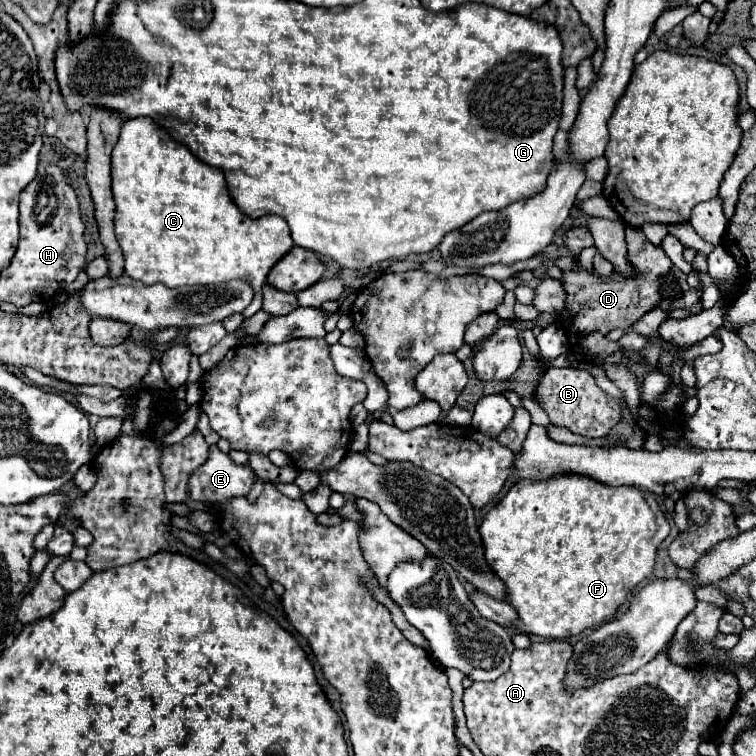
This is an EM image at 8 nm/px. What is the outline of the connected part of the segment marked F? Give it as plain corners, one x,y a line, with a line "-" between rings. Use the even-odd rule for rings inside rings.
553,476
541,482
517,482
507,496
487,512
479,534
489,568
505,582
507,602
515,608
517,632
549,640
567,640
613,618
631,588
651,576
655,552
669,534
669,522
655,496
633,486
611,488
587,476

